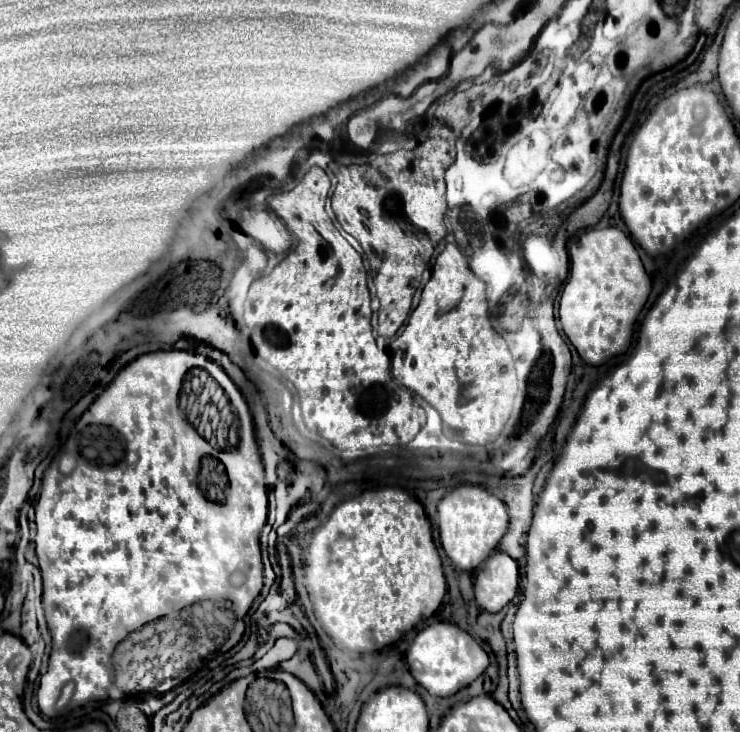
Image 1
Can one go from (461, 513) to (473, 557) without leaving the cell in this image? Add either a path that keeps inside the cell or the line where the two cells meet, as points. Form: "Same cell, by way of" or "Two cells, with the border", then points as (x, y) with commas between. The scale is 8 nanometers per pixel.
Same cell, by way of (464, 536)

